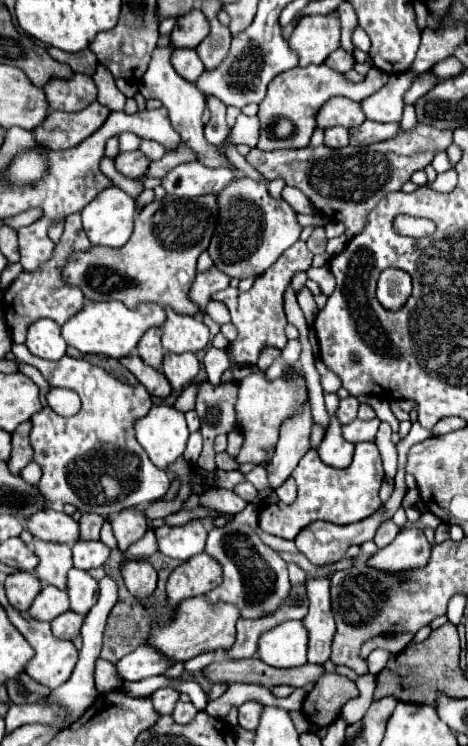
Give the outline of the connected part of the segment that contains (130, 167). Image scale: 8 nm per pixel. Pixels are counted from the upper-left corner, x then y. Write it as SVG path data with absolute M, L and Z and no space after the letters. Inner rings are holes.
M131 151L131 153L119 153L115 157L115 169L123 173L129 179L141 177L149 167L149 159L141 151Z

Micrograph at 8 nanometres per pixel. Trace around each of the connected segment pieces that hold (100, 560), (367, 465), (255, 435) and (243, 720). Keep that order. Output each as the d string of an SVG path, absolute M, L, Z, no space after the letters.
M77 541L73 545L73 565L77 569L95 569L107 563L111 549L103 541Z
M355 443L355 455L349 467L345 469L333 469L319 461L319 455L311 449L305 453L305 457L299 461L299 465L293 471L293 479L297 481L299 495L291 505L285 505L281 501L267 503L259 511L259 527L265 533L283 537L283 539L295 539L295 535L309 523L321 519L337 525L347 525L361 521L377 511L381 505L379 499L379 487L383 481L383 467L381 457L375 443Z
M253 371L249 377L239 381L239 397L235 405L236 423L239 431L245 437L245 443L235 457L237 463L253 463L253 465L265 465L271 461L277 439L279 439L279 427L281 423L293 415L293 409L297 409L307 399L307 387L305 379L295 375L291 377L279 377L275 381L267 381L263 371Z
M245 701L239 707L239 725L243 729L257 729L257 721L261 717L261 709L263 709L263 703L259 703L259 701Z

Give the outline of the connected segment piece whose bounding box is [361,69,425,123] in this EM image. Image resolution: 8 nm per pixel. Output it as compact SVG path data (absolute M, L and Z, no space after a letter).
M411 69L399 75L391 75L387 85L383 85L377 93L369 95L361 101L361 109L367 119L371 121L401 121L403 113L403 93L413 83L413 77L421 77L425 73L413 73Z

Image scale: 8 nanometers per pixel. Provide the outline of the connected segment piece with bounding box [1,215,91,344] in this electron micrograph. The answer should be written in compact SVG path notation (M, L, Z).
M69 215L65 219L65 231L59 239L59 243L55 245L55 253L53 253L51 261L41 265L37 271L31 271L31 273L23 271L19 275L19 279L15 279L7 287L7 291L3 295L1 309L5 313L5 321L11 331L11 339L15 343L25 343L29 325L33 325L37 319L47 317L47 319L55 319L59 325L63 325L65 321L69 321L75 313L79 313L83 309L85 295L81 293L81 289L63 281L63 269L75 251L89 251L89 249L91 249L91 243L81 227L81 217Z

